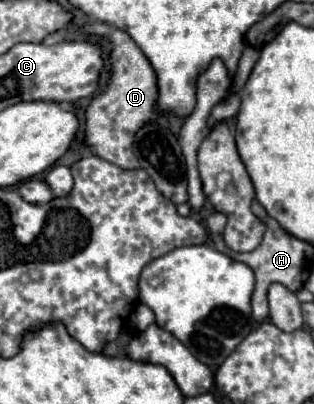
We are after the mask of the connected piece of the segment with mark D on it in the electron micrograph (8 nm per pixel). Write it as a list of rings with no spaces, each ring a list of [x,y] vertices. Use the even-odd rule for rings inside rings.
[[[89,23],[83,27],[83,31],[103,35],[113,45],[111,81],[109,81],[107,91],[97,95],[87,107],[85,143],[101,159],[107,159],[107,161],[111,161],[123,169],[137,169],[139,163],[133,155],[135,133],[139,131],[141,125],[153,121],[159,115],[159,109],[157,109],[157,99],[159,99],[157,75],[155,75],[149,59],[143,55],[143,51],[135,45],[135,41],[125,31],[119,31],[107,23]]]

